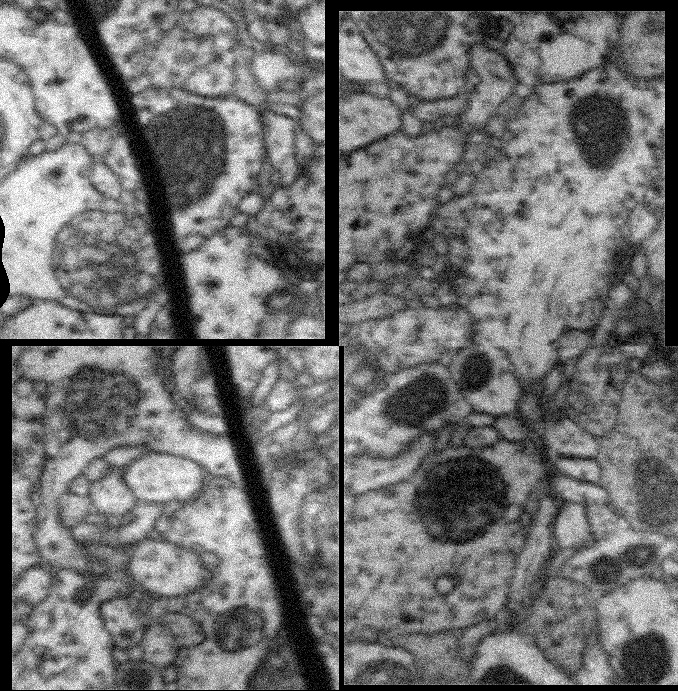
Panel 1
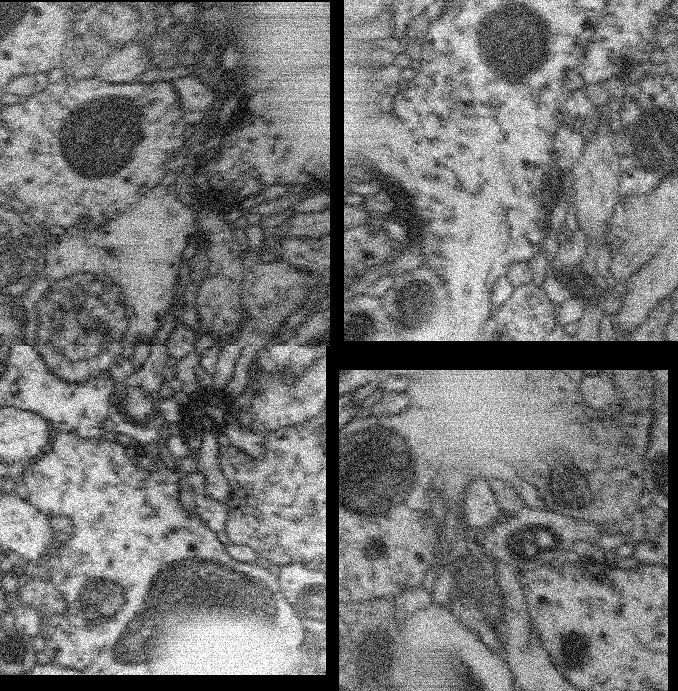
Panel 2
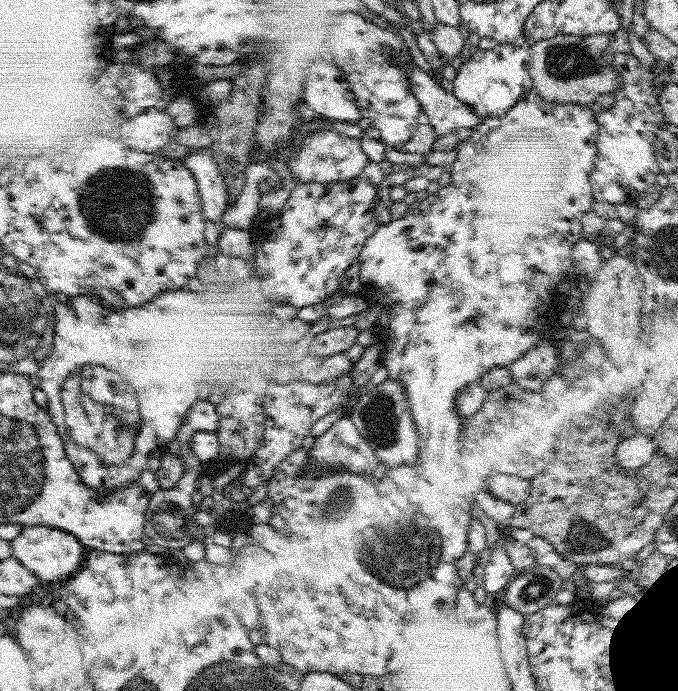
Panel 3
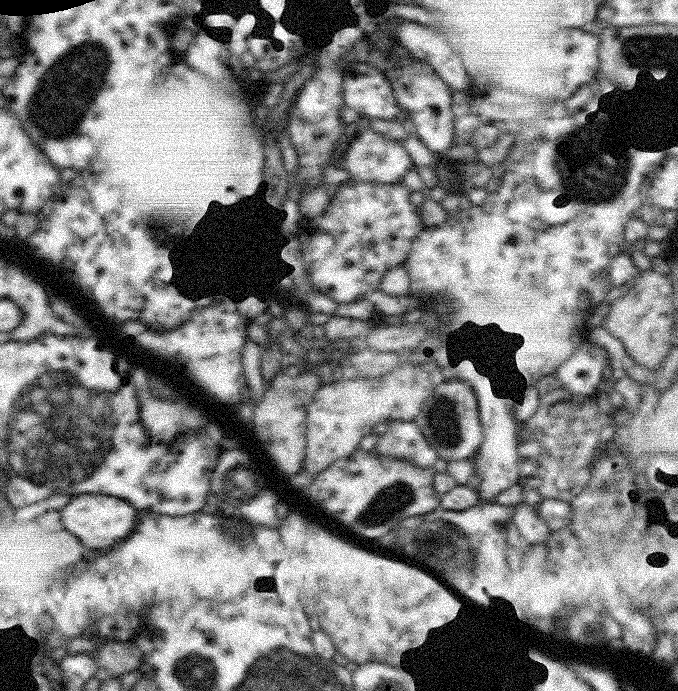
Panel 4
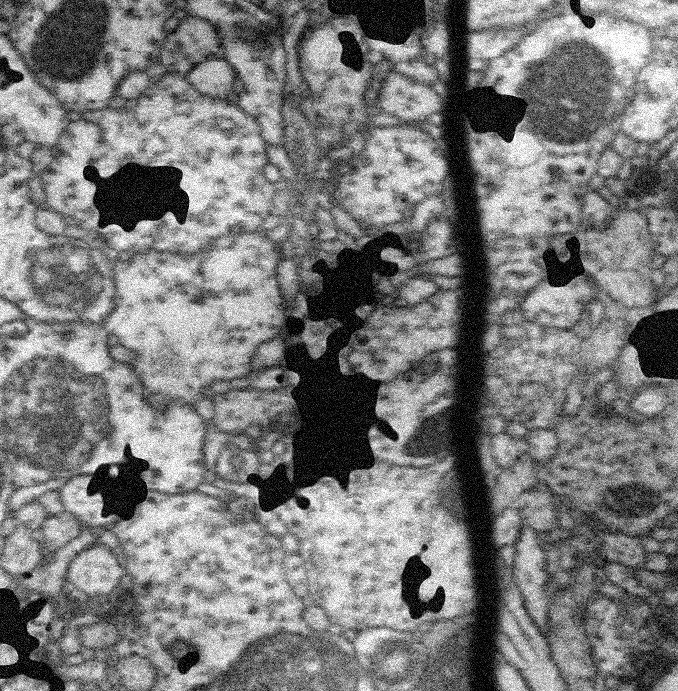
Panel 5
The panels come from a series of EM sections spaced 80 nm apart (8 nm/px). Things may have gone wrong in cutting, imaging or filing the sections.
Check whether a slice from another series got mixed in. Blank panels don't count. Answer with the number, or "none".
none

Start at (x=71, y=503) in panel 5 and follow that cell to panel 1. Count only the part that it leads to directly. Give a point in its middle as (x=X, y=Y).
(x=158, y=476)

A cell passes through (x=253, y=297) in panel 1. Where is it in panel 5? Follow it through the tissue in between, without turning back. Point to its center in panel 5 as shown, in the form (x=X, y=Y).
(x=194, y=322)

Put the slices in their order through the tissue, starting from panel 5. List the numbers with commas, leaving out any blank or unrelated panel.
5, 4, 3, 2, 1

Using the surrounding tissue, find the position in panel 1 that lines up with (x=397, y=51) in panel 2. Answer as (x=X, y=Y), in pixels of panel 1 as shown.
(x=480, y=131)

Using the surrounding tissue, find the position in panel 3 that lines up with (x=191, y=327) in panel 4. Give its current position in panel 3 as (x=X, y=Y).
(x=150, y=311)

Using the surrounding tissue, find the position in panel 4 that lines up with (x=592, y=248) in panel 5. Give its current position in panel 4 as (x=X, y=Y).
(x=617, y=316)

